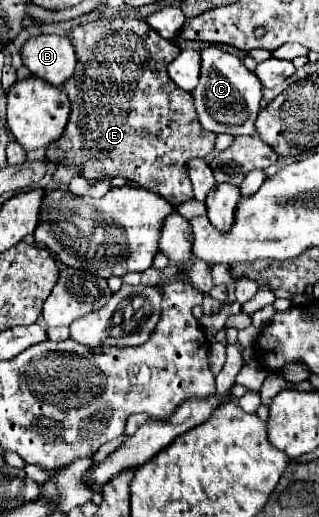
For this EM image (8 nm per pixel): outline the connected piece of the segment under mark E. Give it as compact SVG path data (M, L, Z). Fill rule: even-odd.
M135 17L85 23L75 27L69 33L69 39L77 53L77 65L75 75L63 83L63 89L71 101L71 117L63 137L53 143L53 147L61 151L61 159L57 161L83 167L81 173L87 181L125 177L143 189L163 195L175 207L193 199L191 181L187 177L187 161L213 153L217 135L207 133L199 125L191 93L171 85L171 77L167 77L167 65L179 55L181 49L173 41L159 37L159 33L155 33L155 29L151 29L143 19Z

